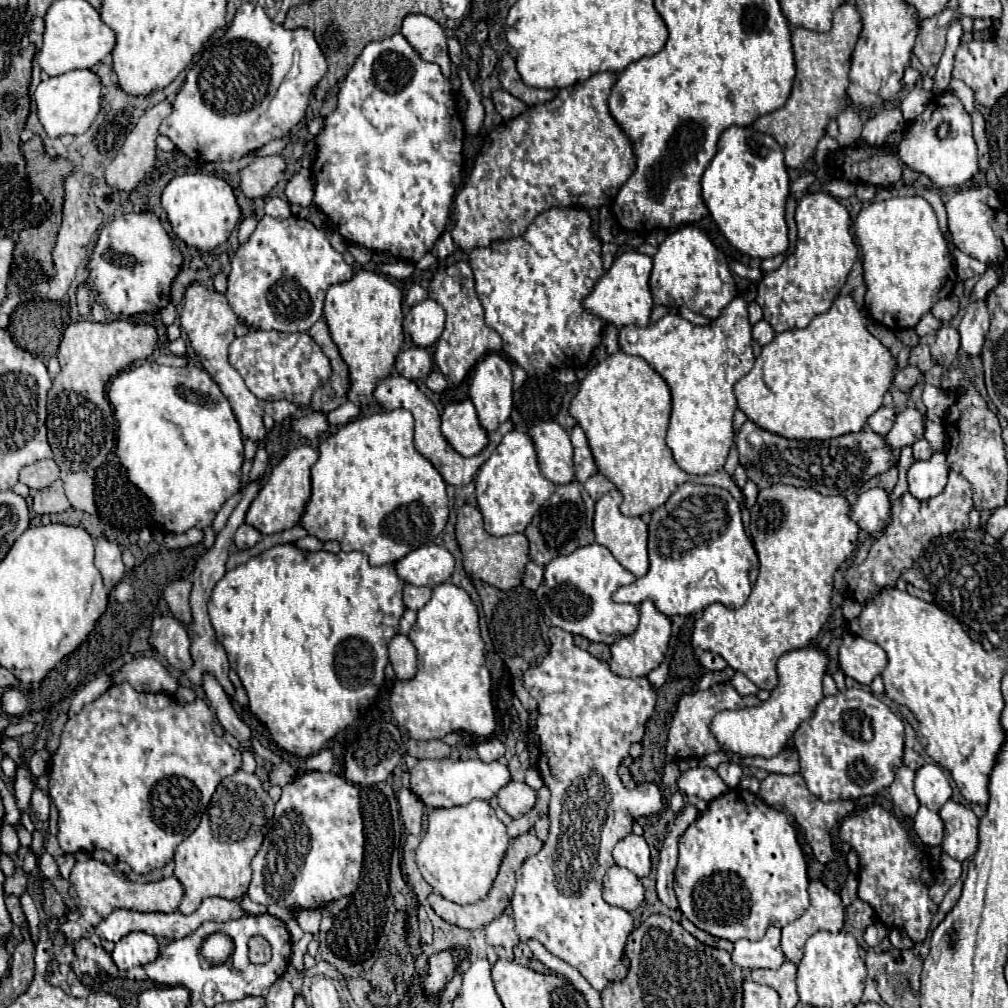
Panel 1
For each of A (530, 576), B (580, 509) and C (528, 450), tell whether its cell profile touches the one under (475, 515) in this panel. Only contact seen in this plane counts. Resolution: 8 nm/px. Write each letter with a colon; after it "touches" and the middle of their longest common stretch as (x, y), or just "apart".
A: touches (523, 572)
B: touches (528, 545)
C: touches (490, 533)

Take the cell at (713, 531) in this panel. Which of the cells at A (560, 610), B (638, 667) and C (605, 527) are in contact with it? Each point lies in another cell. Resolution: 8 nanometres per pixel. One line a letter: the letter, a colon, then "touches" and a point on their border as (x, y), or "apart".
A: touches (624, 602)
B: touches (655, 606)
C: touches (647, 553)

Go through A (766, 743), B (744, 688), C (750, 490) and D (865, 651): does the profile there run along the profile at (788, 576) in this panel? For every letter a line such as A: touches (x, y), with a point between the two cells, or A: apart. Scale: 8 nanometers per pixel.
A: touches (779, 658)
B: touches (748, 678)
C: touches (756, 499)
D: apart

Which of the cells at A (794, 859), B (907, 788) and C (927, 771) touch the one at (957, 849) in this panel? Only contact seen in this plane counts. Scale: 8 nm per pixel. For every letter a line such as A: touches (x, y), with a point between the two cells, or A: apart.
A: apart
B: apart
C: touches (943, 804)

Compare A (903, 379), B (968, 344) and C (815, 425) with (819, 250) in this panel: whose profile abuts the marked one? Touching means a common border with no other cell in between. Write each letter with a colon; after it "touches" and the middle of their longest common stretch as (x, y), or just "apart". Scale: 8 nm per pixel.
A: apart
B: apart
C: touches (811, 320)

